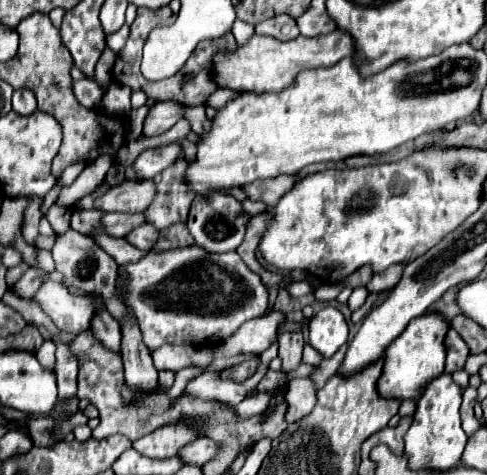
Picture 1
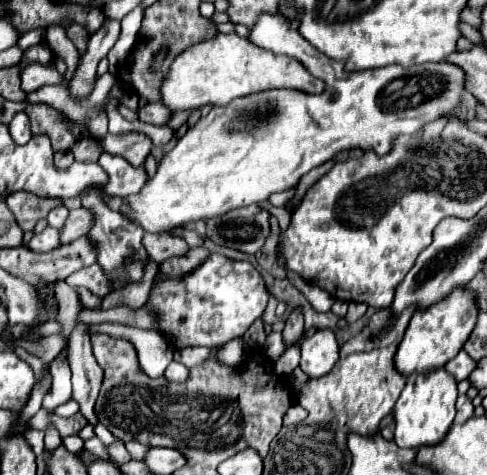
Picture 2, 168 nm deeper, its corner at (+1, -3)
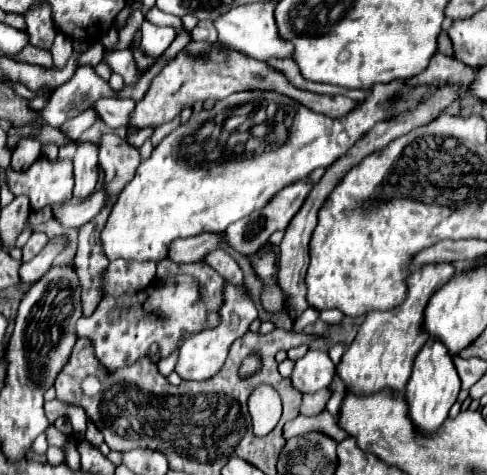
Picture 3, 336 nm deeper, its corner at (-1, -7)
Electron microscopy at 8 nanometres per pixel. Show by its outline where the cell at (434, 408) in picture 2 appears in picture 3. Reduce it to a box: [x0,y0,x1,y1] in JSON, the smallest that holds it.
[406,339,460,437]

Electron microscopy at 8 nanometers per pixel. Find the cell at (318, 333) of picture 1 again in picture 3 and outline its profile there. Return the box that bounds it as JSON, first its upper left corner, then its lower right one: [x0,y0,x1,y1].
[290,351,336,393]

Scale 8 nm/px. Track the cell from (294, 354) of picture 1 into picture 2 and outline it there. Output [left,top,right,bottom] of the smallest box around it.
[282,309,304,347]

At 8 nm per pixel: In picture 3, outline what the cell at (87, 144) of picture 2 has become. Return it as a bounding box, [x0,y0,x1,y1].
[12,139,42,171]

